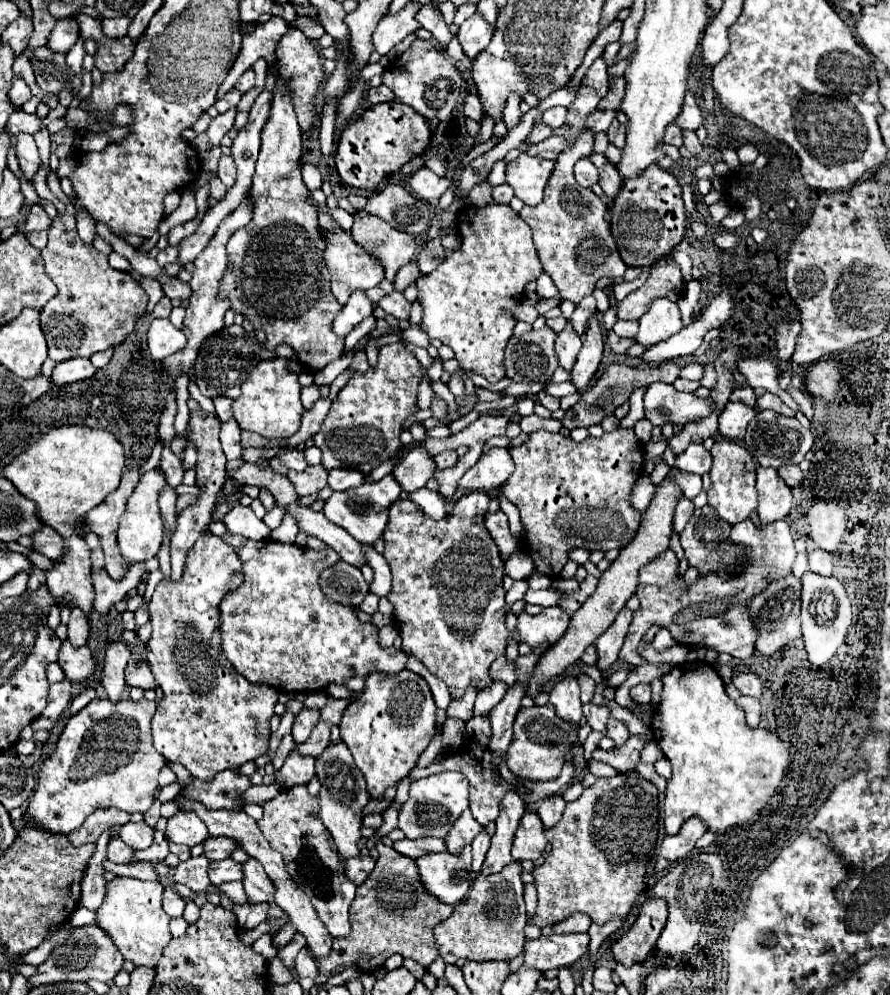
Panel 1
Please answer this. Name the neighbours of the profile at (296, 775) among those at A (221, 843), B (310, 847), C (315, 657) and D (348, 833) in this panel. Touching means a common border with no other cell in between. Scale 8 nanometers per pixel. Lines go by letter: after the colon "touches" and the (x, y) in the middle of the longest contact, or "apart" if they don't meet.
A: apart
B: touches (294, 786)
C: apart
D: touches (314, 765)

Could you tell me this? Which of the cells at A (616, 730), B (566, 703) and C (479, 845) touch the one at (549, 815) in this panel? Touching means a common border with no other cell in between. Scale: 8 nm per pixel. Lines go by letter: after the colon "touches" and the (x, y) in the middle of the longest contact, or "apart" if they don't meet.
A: apart
B: apart
C: apart

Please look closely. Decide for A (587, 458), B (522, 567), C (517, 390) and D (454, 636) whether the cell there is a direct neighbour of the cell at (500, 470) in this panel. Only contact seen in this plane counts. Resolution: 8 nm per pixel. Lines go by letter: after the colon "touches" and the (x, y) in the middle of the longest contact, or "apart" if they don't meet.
A: touches (512, 472)
B: apart
C: apart
D: touches (482, 491)

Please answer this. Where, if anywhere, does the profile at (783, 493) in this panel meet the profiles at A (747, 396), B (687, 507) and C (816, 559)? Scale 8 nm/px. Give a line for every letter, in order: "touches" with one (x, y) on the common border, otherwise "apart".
A: apart
B: apart
C: apart

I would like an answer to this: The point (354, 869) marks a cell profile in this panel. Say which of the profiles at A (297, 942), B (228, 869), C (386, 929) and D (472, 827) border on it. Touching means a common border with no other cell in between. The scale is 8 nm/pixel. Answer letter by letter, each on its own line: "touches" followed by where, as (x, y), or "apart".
A: apart
B: apart
C: touches (368, 876)
D: apart

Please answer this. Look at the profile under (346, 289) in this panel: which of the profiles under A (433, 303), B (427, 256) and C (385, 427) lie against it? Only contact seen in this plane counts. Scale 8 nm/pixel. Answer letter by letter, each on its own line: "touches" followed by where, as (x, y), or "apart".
A: apart
B: apart
C: apart

